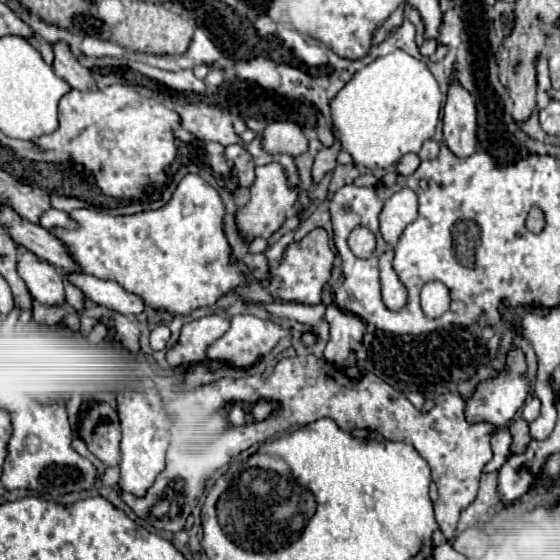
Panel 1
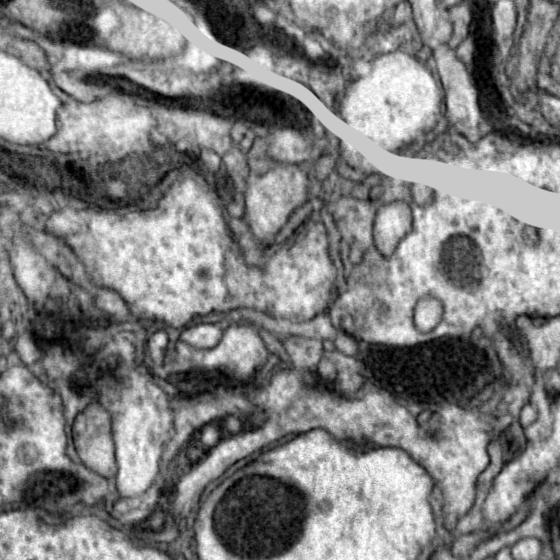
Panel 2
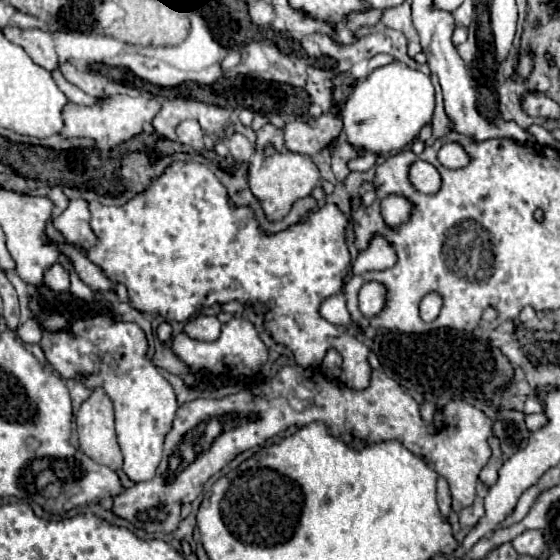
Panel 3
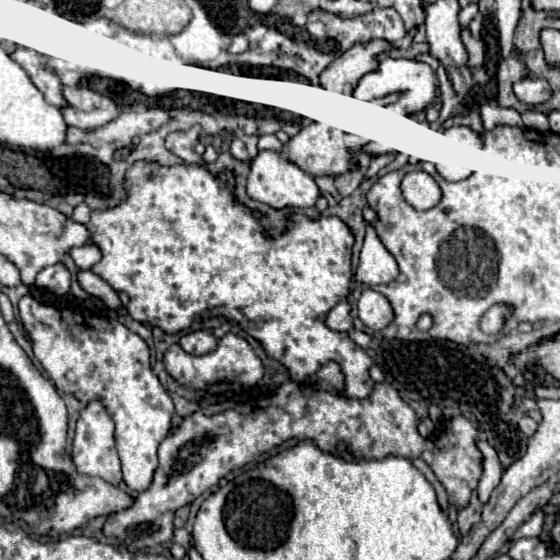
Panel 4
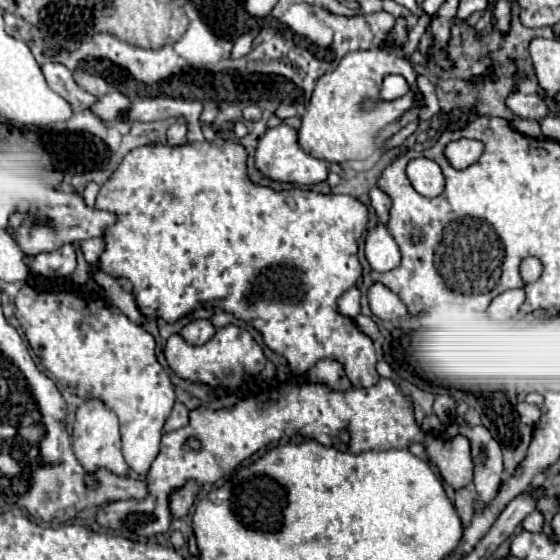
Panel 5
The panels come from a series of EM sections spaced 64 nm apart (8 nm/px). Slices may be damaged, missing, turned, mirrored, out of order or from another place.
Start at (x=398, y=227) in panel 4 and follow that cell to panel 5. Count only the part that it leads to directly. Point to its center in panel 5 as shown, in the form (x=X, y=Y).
(x=527, y=197)

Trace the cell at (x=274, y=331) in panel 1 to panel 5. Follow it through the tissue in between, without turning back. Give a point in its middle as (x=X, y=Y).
(x=232, y=357)

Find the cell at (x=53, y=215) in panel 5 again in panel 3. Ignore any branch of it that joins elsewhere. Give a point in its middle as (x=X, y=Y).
(x=23, y=218)

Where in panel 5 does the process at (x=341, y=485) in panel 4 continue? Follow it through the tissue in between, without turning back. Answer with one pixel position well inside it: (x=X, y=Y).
(x=310, y=541)

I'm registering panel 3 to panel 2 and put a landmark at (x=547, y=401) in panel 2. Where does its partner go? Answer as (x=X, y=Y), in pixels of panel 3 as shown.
(x=549, y=395)

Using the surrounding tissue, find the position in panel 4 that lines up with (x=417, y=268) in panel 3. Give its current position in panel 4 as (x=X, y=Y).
(x=414, y=280)

